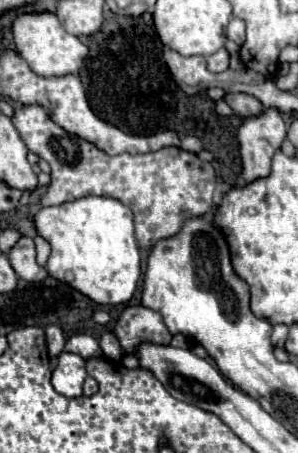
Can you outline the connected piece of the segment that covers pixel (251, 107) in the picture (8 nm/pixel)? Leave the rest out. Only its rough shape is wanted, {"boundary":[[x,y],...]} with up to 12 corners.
{"boundary":[[225,94],[225,102],[241,118],[263,112],[249,94]]}

